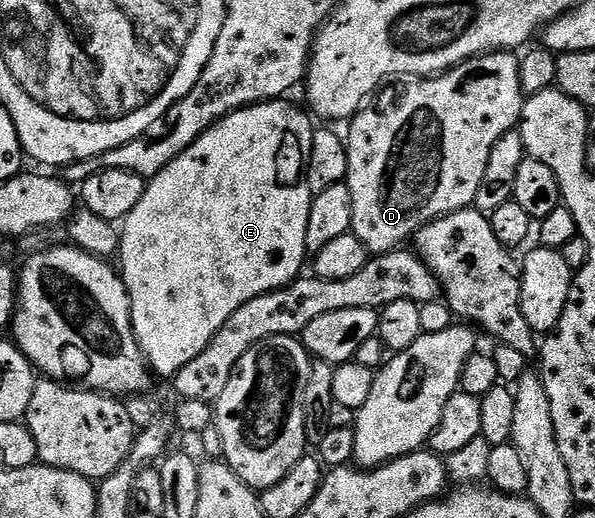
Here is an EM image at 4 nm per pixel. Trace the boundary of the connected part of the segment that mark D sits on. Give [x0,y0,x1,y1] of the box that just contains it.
[347,52,527,254]

